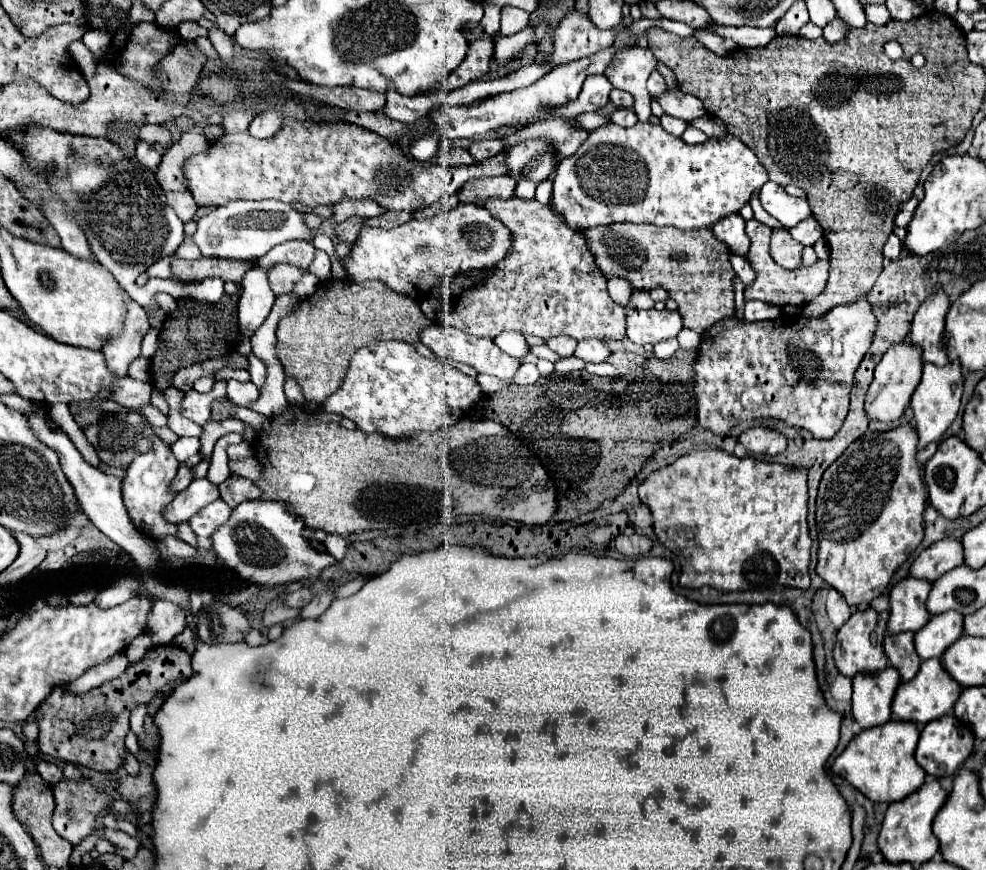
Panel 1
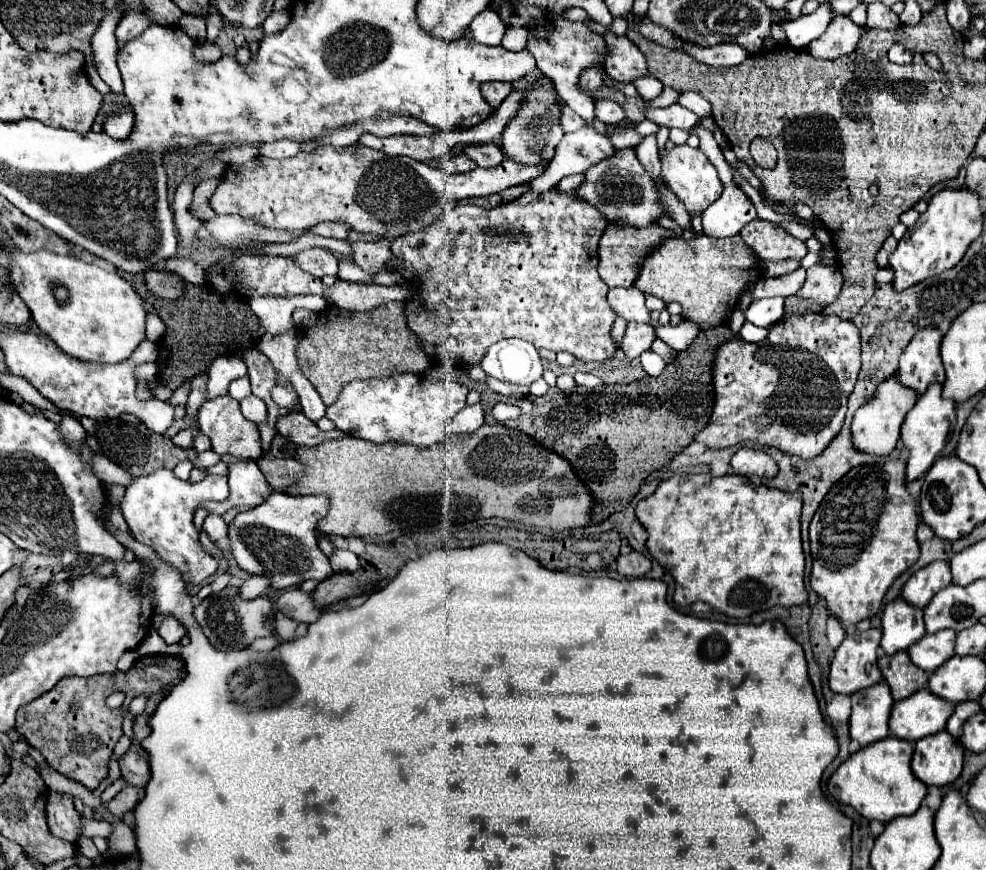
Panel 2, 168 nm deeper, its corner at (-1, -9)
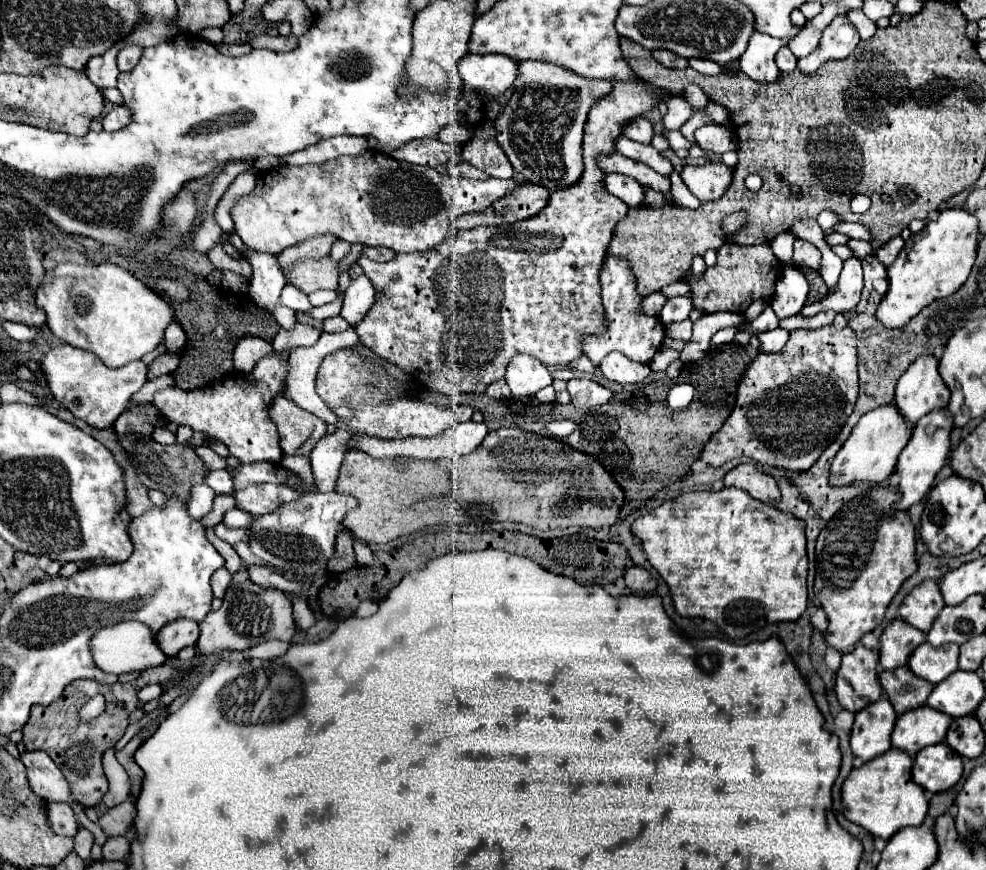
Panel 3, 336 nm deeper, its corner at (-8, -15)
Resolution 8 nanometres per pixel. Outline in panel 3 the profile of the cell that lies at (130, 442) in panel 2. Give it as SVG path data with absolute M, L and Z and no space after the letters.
M124 434L118 436L120 446L126 450L140 482L146 488L156 488L168 496L178 496L182 500L190 498L190 488L198 482L204 482L206 476L206 468L202 464L202 460L196 456L194 448L190 446L182 446L182 444L158 444L152 436L144 436L144 434Z

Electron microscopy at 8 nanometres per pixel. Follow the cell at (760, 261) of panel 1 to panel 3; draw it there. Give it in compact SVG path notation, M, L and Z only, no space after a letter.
M796 240L794 242L794 256L790 262L786 262L786 266L818 268L818 264L820 264L820 250L806 240Z

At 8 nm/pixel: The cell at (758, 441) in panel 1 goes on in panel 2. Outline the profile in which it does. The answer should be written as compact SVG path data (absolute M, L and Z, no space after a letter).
M753 448L737 450L731 458L731 468L733 474L745 478L775 478L777 474L775 460L763 450L753 450Z

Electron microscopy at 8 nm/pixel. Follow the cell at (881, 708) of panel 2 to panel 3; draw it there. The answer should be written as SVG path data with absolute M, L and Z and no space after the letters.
M886 696L862 708L856 714L856 722L850 734L850 746L854 756L866 762L884 754L892 746L890 734L894 722L896 722L896 712L890 700L886 700Z

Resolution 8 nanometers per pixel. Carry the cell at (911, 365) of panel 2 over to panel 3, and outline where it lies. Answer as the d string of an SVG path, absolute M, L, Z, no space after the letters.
M918 356L896 384L896 406L902 416L916 424L934 408L944 408L950 400L950 390L938 372L936 356Z

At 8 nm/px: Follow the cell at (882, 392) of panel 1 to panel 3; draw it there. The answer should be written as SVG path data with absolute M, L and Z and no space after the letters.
M886 404L884 408L866 412L856 424L856 428L852 430L850 438L844 442L844 446L836 454L832 462L830 482L834 486L852 484L858 480L882 484L894 472L896 458L900 456L902 448L908 444L910 436L912 436L912 426L906 424L906 420L902 420L902 414L898 414L898 408L894 408L894 404Z

